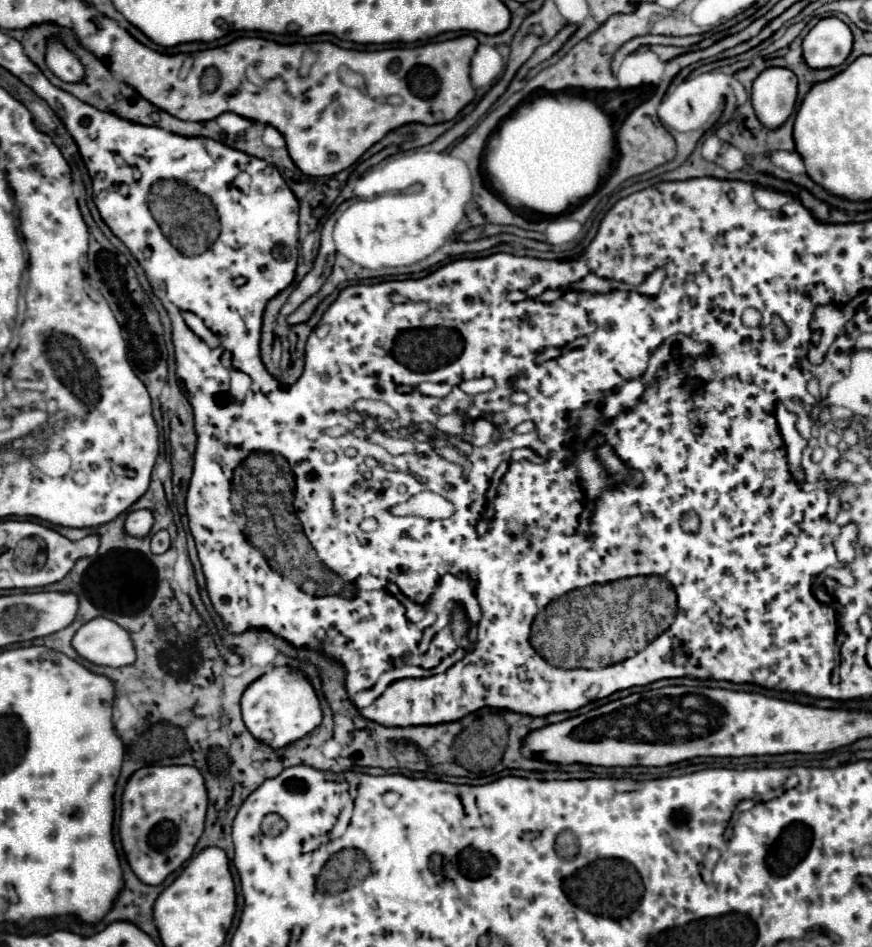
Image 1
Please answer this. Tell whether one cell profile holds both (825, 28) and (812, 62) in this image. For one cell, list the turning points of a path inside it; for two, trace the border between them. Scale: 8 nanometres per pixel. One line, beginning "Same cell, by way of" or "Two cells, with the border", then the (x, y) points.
Same cell, by way of (828, 50)

